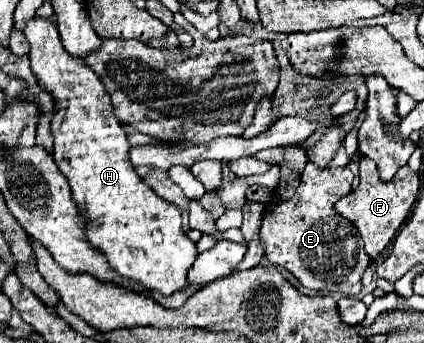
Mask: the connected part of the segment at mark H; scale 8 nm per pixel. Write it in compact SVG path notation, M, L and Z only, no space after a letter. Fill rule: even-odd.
M32 18L26 28L24 36L30 44L30 62L32 70L38 78L38 84L48 90L54 96L56 102L56 114L52 118L52 134L54 134L54 160L60 168L60 172L68 178L74 202L82 216L86 216L86 238L88 242L100 250L110 266L124 278L144 284L150 290L162 292L170 296L172 292L186 286L186 274L190 266L194 264L194 258L198 256L196 244L186 236L182 230L182 214L176 204L166 202L160 198L130 166L130 144L126 138L126 132L122 128L122 122L114 116L112 100L100 82L100 78L90 70L90 66L84 66L82 60L74 58L72 54L66 54L58 26L56 22L48 18Z

